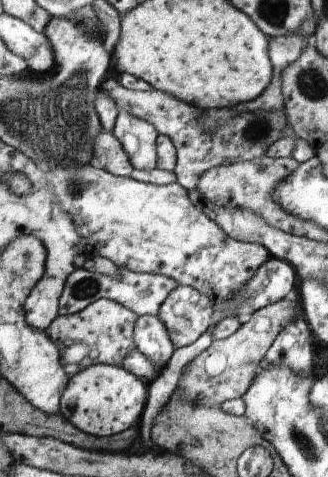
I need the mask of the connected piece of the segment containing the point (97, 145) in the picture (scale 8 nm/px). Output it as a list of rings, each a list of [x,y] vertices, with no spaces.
[[[112,132],[98,133],[92,141],[92,164],[117,176],[131,176],[131,159]]]

